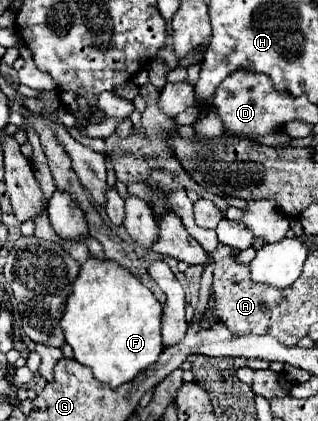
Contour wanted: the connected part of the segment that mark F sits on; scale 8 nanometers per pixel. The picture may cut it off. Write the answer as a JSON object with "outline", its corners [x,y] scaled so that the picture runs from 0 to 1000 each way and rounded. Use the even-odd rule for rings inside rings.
{"outline":[[[277,613],[226,675],[226,698],[201,717],[189,774],[201,784],[208,812],[233,827],[233,850],[289,874],[302,903],[365,922],[390,907],[428,898],[428,888],[472,865],[484,865],[509,836],[509,803],[503,803],[503,755],[509,755],[509,722],[491,703],[396,637],[384,637],[358,618],[314,618]]]}

